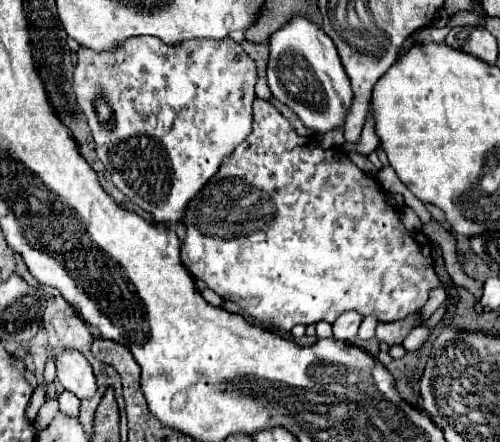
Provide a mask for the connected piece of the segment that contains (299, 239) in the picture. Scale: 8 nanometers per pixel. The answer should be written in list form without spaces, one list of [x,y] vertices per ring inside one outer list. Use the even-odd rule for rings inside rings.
[[[261,98],[255,100],[251,136],[241,146],[235,148],[235,152],[221,164],[215,178],[211,178],[211,182],[207,182],[207,186],[199,192],[199,196],[191,200],[185,214],[185,228],[187,228],[187,240],[181,248],[181,260],[191,270],[191,274],[201,278],[223,300],[239,304],[243,316],[247,318],[251,316],[257,324],[269,330],[277,330],[281,334],[287,334],[297,324],[309,326],[319,320],[333,324],[343,312],[349,310],[355,310],[361,316],[375,316],[379,322],[403,320],[409,314],[419,312],[429,300],[431,290],[441,286],[441,280],[435,272],[435,264],[431,258],[431,240],[423,232],[407,232],[403,228],[401,214],[387,202],[387,192],[381,188],[381,184],[373,176],[359,170],[339,148],[323,150],[319,148],[315,136],[307,138],[297,136],[287,118],[283,118],[281,112],[271,102],[265,102]]]

